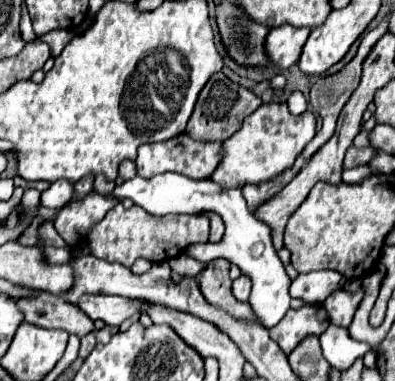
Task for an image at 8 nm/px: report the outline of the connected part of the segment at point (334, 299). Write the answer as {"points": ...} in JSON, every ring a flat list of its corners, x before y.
{"points":[[345,289,333,291,333,293,323,301,323,307,327,309,331,323,349,327,355,309,357,309,359,303,361,303,361,297,363,297,363,291,361,291,361,289,359,289,357,293,349,293,349,291,345,291]]}

